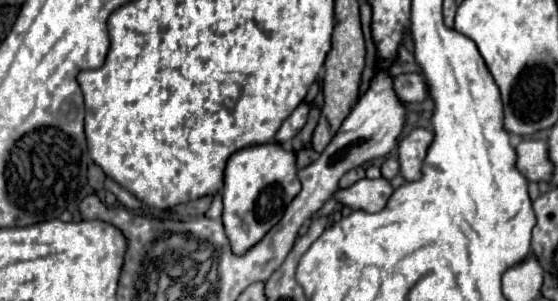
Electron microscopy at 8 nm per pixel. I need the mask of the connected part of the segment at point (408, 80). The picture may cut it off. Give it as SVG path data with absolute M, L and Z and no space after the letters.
M419 74L395 76L393 90L401 102L423 102L427 98L427 86Z

